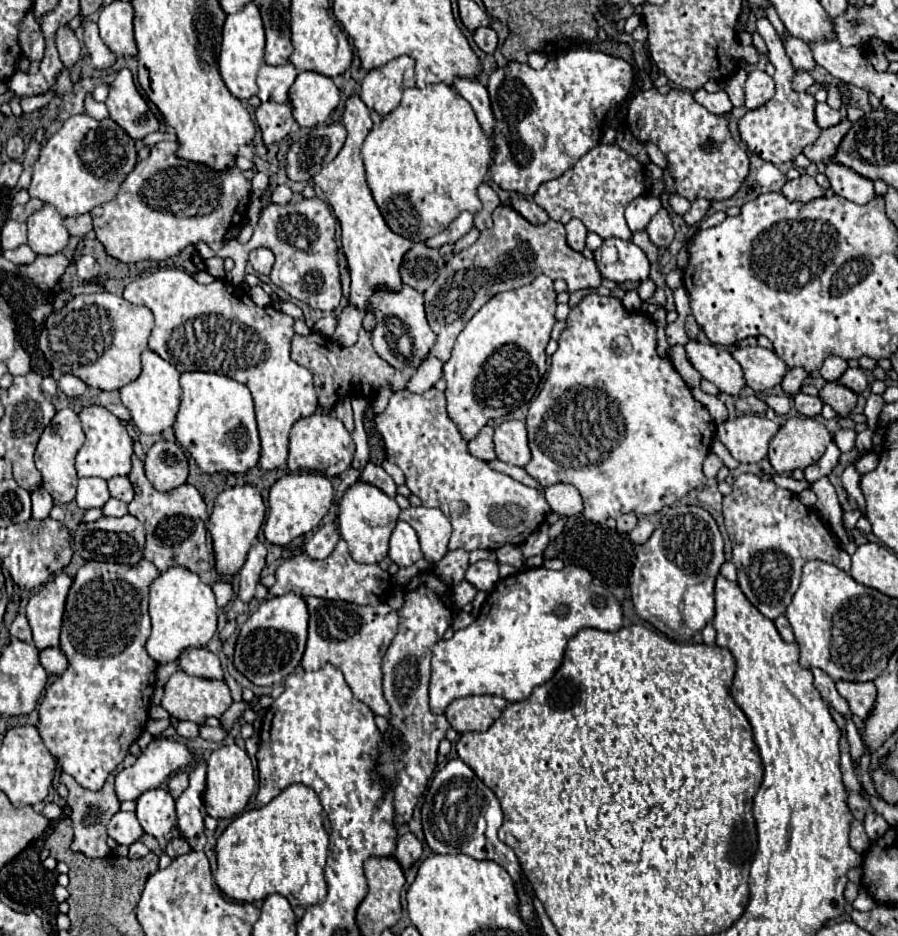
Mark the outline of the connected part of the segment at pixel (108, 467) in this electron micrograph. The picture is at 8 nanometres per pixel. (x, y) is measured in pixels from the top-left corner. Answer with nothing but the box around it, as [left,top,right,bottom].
[76,406,132,480]

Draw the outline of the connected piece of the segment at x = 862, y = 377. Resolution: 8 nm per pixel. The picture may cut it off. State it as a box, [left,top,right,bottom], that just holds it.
[838,368,868,394]

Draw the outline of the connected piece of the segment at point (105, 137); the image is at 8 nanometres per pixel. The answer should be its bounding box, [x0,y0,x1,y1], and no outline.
[28,114,134,218]

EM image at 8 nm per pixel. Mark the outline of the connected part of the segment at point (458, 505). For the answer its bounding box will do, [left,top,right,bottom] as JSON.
[376,388,550,552]

